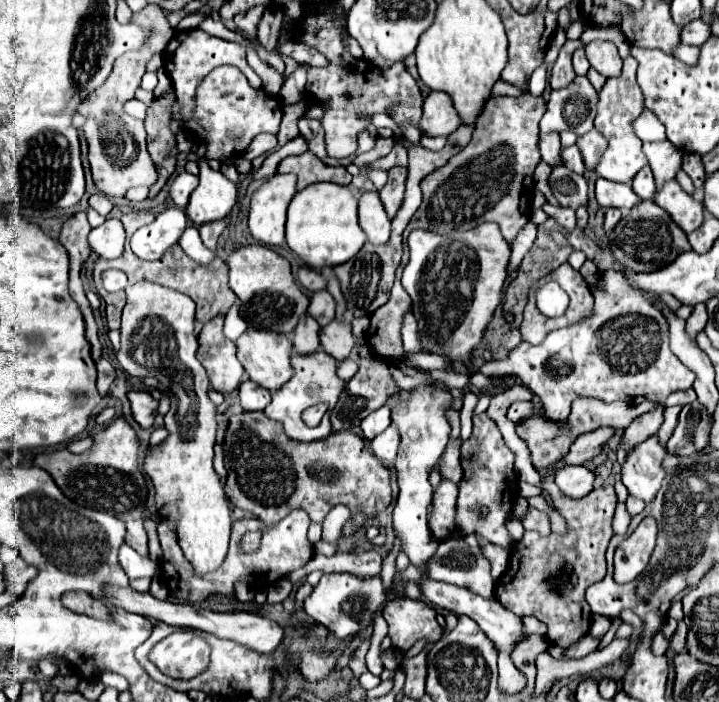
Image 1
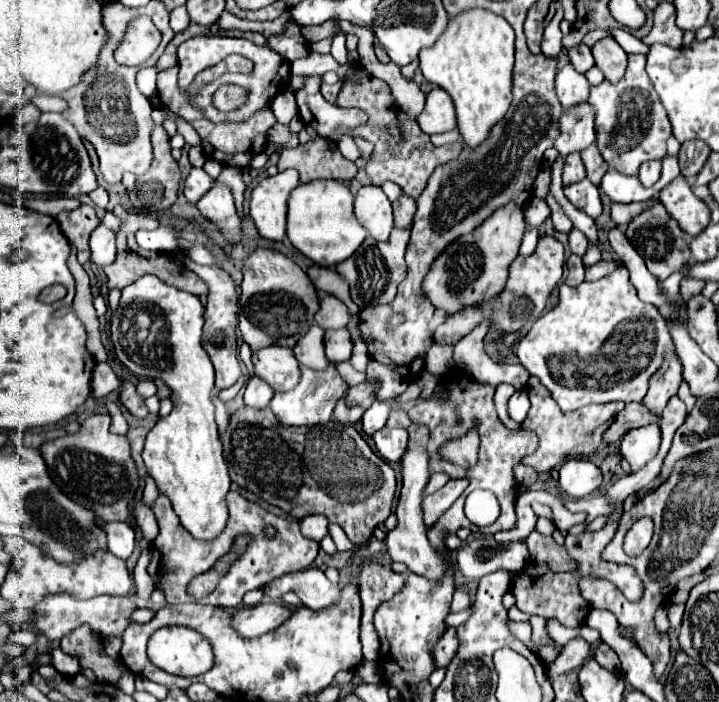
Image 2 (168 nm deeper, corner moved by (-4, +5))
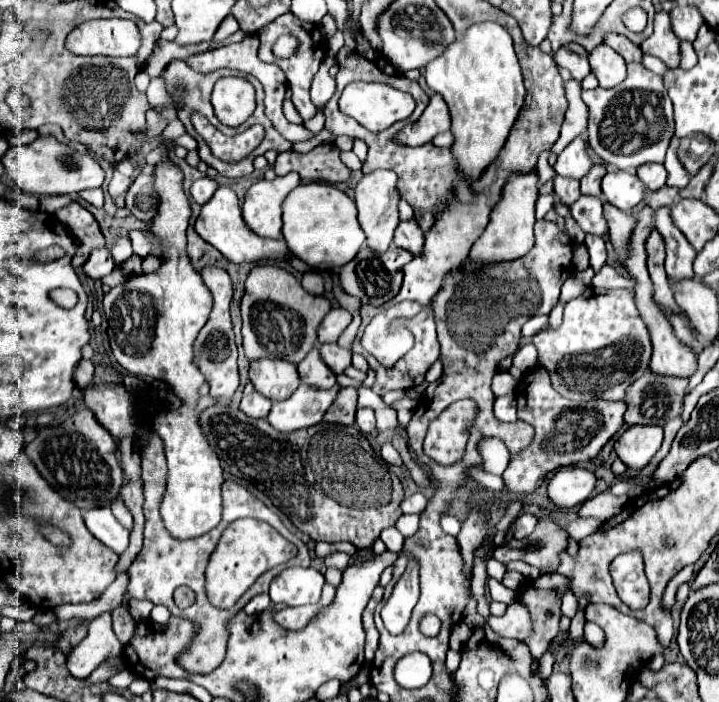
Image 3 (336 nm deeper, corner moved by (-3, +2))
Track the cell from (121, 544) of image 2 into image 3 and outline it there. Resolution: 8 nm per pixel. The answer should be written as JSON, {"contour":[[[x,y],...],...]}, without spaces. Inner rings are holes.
{"contour":[[[109,507],[99,509],[87,509],[83,513],[87,529],[111,551],[121,555],[129,545],[129,531],[113,517]]]}

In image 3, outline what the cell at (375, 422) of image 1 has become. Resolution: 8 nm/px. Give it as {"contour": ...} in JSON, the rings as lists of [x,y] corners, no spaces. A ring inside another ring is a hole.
{"contour":[[[359,407],[355,415],[355,423],[363,433],[373,433],[375,431],[375,411],[369,407]]]}

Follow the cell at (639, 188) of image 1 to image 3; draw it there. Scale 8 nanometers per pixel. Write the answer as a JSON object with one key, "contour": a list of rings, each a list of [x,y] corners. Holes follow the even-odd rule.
{"contour":[[[649,163],[649,165],[641,165],[641,169],[637,169],[639,179],[647,185],[649,191],[657,191],[665,185],[667,179],[667,171],[661,163]]]}

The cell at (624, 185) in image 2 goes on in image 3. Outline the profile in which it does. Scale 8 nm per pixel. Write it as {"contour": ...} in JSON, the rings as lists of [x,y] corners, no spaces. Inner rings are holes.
{"contour":[[[609,171],[603,177],[603,197],[621,211],[631,211],[645,199],[645,185],[627,171]]]}

